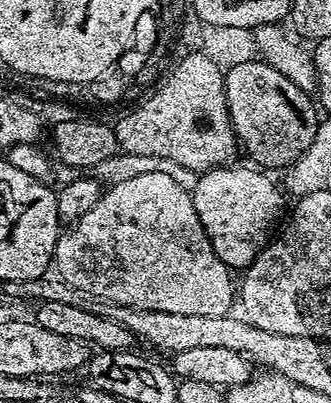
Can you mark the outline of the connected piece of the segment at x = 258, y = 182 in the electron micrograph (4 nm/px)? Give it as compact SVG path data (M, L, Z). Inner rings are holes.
M234 168L206 170L197 178L198 182L192 185L192 196L196 215L216 255L231 270L242 271L270 244L275 232L274 224L282 213L283 190L278 190L266 178L269 176L257 168Z

